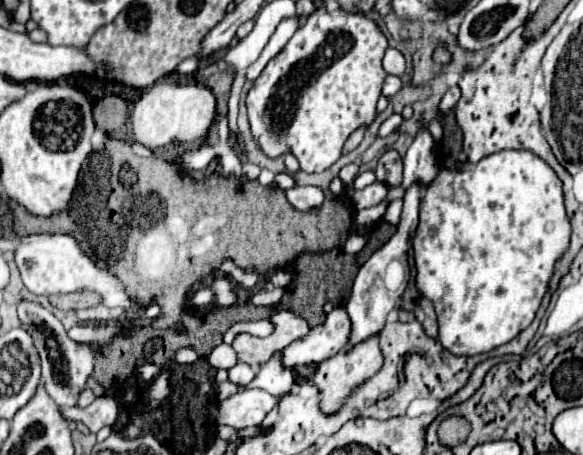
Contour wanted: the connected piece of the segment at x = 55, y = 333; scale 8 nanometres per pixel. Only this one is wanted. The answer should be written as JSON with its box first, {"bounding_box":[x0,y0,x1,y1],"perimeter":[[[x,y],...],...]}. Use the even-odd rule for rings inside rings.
{"bounding_box":[19,301,93,407],"perimeter":[[[23,301],[19,305],[19,319],[21,319],[23,327],[35,339],[35,347],[39,351],[41,367],[43,367],[43,383],[45,383],[45,389],[51,395],[51,399],[59,407],[77,405],[79,393],[87,387],[87,379],[93,373],[93,353],[89,351],[89,347],[83,343],[71,341],[63,329],[63,325],[59,323],[59,319],[55,319],[51,315],[51,311],[47,311],[39,303]]]}

